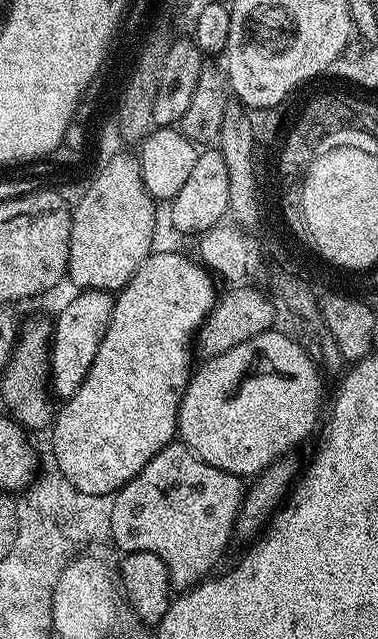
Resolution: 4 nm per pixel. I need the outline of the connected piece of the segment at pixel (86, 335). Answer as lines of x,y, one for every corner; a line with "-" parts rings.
82,289
77,294
52,323
48,383
53,394
57,398
59,395
62,401
71,399
76,389
80,389
84,377
88,377
88,369
92,369
92,361
96,361
96,349
100,349
100,341
104,341
104,333
108,333
114,312
115,296
109,291

